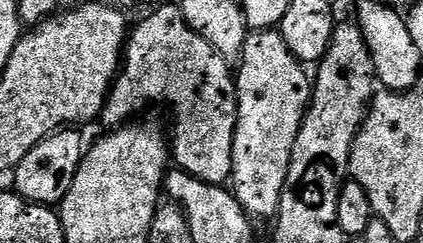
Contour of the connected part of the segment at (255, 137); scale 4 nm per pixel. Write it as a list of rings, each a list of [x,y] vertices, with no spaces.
[[[281,30],[250,31],[247,34],[244,49],[236,63],[238,120],[232,141],[232,173],[229,182],[234,183],[232,194],[251,220],[273,220],[278,214],[294,142],[298,131],[302,128],[302,121],[306,118],[306,108],[310,106],[312,98],[312,79],[309,74],[306,76],[306,71],[304,64],[288,49]]]

